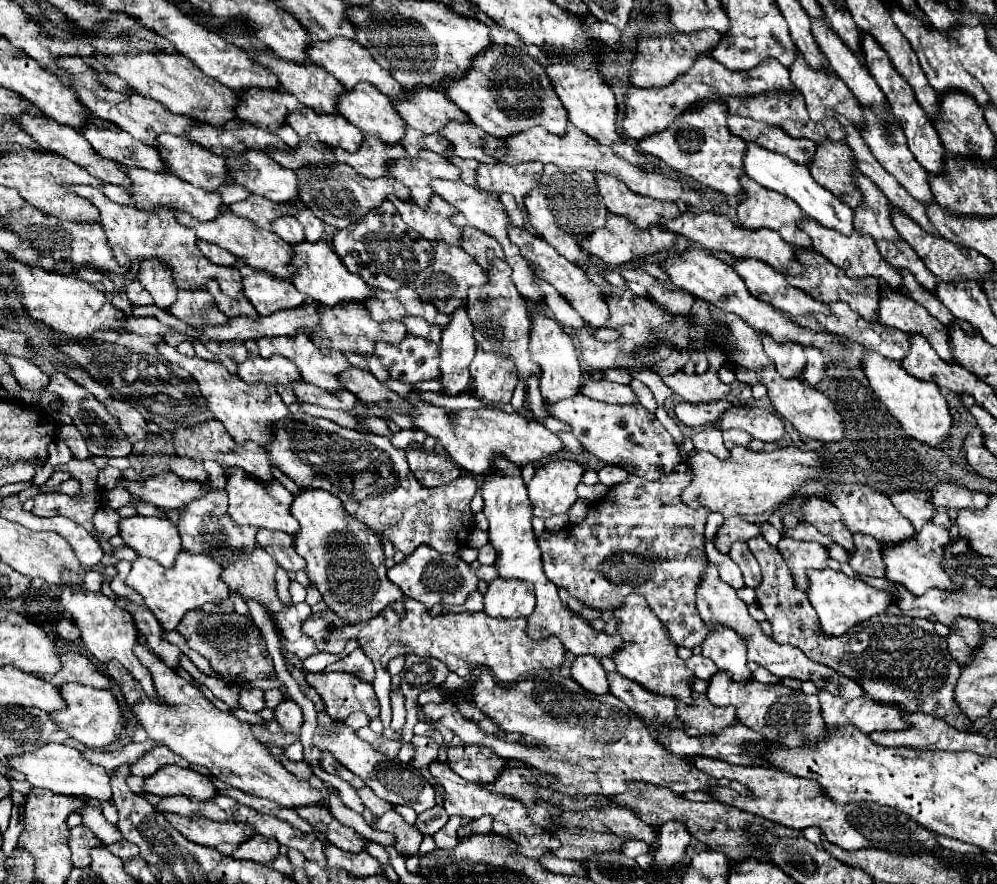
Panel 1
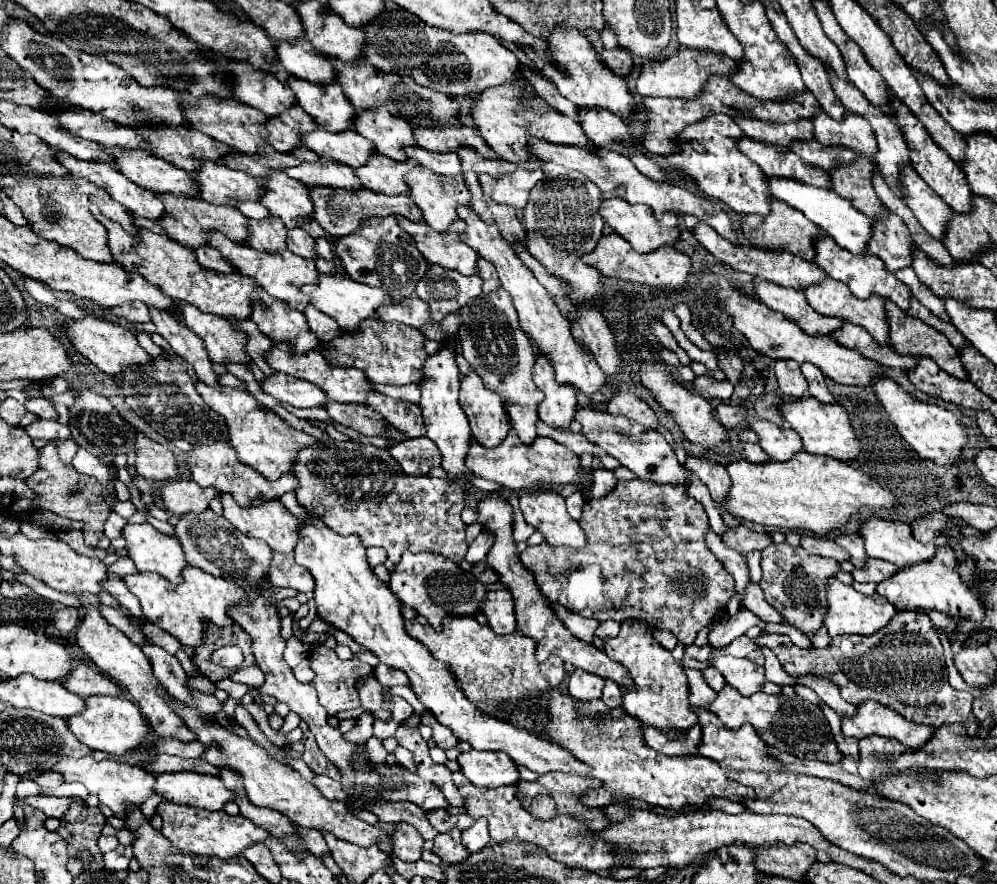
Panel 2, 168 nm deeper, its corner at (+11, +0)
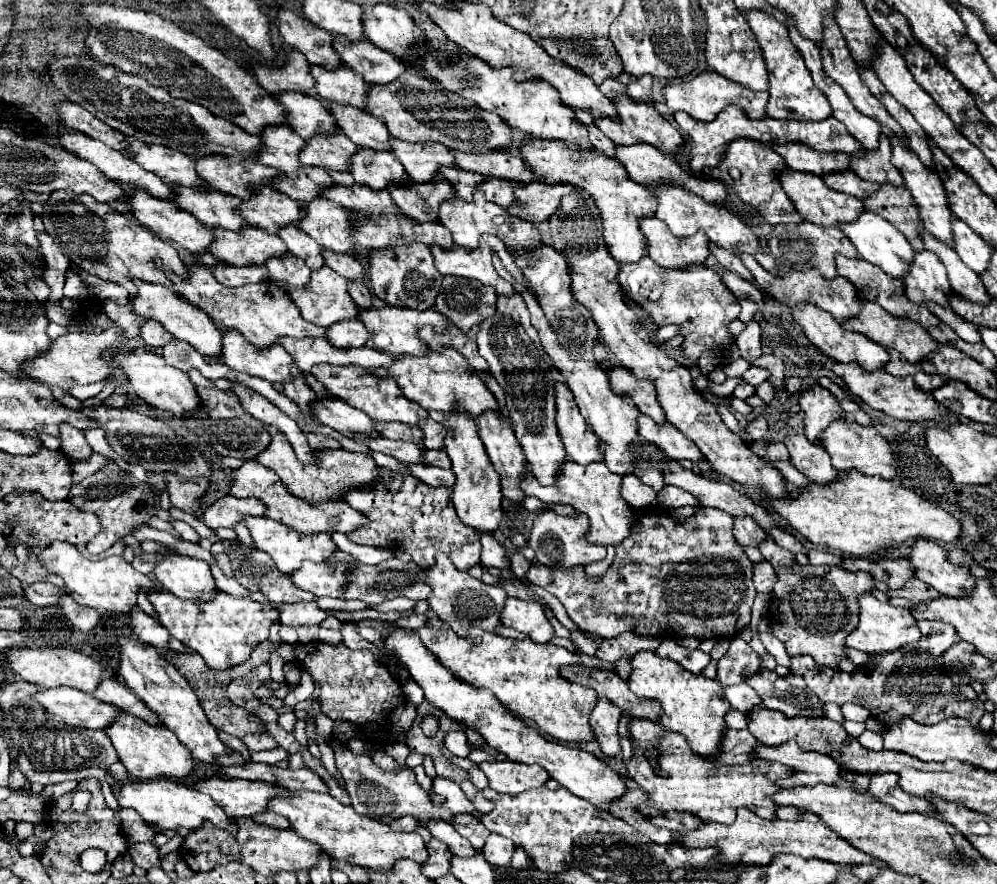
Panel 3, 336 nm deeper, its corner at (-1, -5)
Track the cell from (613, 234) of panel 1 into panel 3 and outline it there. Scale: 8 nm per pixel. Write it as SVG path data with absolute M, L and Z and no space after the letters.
M648 255L638 263L620 265L616 281L624 293L640 303L658 325L680 325L684 335L684 349L692 363L698 361L702 351L712 347L726 347L732 343L728 323L738 317L740 303L734 293L720 281L720 275L704 265L688 265L680 269L664 269Z

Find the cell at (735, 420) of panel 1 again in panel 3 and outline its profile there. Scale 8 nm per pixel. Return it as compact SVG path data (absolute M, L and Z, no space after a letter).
M788 435L784 445L790 451L790 463L814 483L830 483L838 471L830 463L830 455L818 443L810 443L804 435Z

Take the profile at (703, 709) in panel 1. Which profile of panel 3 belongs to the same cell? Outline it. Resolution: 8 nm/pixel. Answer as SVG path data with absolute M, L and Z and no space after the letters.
M788 741L784 745L768 747L760 743L754 749L756 759L764 761L778 761L782 765L792 768L793 774L782 782L782 788L790 788L801 785L814 786L818 783L838 783L838 773L842 767L836 765L834 759L828 755L820 755L814 751L802 751L794 741Z

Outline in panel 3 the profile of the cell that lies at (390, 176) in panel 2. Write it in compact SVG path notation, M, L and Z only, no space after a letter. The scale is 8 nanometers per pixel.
M436 175L430 183L392 183L388 193L404 215L416 221L436 221L442 199L452 199L454 187L442 175Z

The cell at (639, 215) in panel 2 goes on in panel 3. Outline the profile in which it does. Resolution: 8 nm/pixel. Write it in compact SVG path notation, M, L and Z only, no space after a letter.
M656 217L640 219L640 231L648 241L648 257L660 267L686 267L700 265L710 255L706 233L680 239L670 235L666 223Z

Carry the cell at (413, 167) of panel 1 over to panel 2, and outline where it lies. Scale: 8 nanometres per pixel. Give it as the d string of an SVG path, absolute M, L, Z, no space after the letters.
M416 168L406 176L410 198L422 208L424 220L436 232L446 232L458 220L456 208L470 208L470 192L462 176L444 178L426 168Z

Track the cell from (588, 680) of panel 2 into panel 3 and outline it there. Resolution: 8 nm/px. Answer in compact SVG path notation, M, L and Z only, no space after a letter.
M598 697L592 713L590 713L590 725L594 729L594 735L600 743L600 749L604 755L618 755L620 753L620 743L618 743L618 719L620 719L620 709L610 703L606 697Z

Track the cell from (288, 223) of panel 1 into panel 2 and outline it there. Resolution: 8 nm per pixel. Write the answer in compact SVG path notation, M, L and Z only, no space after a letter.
M292 228L288 230L288 250L292 250L294 254L302 256L302 258L316 258L316 238L310 236L306 230L302 228Z

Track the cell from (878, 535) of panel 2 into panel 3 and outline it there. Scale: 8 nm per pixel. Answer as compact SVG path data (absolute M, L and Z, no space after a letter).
M916 539L908 547L910 555L908 561L914 567L914 573L920 581L932 585L942 595L960 597L966 589L974 585L974 577L966 567L952 565L946 559L946 551L938 541L930 539Z

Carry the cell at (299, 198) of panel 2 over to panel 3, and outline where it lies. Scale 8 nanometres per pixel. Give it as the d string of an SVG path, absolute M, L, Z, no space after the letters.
M314 197L304 207L304 217L298 221L298 229L308 233L326 249L354 253L356 245L348 239L350 213L338 203L330 203L324 197Z

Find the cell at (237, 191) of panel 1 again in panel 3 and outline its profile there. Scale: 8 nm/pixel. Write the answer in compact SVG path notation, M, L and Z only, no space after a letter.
M282 225L278 227L278 237L286 243L286 247L302 257L310 269L318 269L324 265L322 261L322 247L306 233L302 233L296 225Z

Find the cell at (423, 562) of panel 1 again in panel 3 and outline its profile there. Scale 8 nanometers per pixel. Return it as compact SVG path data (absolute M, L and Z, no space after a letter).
M442 551L436 553L436 563L426 569L426 585L432 589L432 595L428 597L430 611L434 611L438 619L450 625L450 629L460 637L466 637L470 627L492 631L500 623L506 593L498 585L486 585L484 581L474 579L470 573L458 571Z

